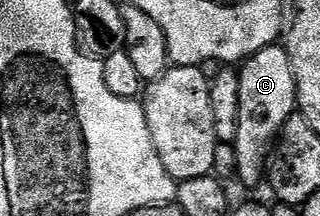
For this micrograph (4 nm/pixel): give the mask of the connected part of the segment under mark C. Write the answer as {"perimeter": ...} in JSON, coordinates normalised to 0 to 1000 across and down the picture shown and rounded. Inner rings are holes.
{"perimeter":[[[878,204],[841,213],[769,273],[747,338],[753,528],[728,690],[750,833],[791,870],[825,838],[866,634],[888,597],[894,556],[931,495],[928,361],[903,236]]]}

